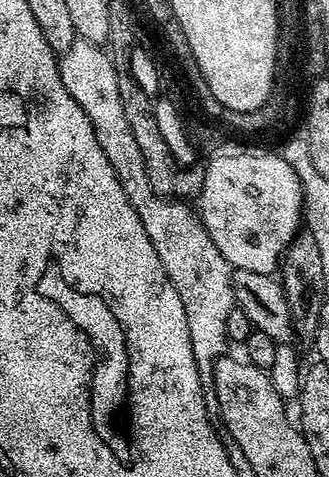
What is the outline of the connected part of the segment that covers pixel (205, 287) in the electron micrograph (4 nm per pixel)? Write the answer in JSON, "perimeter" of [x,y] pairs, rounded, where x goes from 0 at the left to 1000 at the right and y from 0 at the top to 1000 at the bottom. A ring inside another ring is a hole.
{"perimeter":[[[234,80],[216,101],[179,117],[173,140],[191,184],[204,184],[216,210],[264,235],[264,252],[277,252],[277,268],[289,268],[301,310],[313,310],[325,335],[337,335],[337,352],[350,352],[350,369],[362,369],[374,403],[386,403],[410,444],[422,444],[422,461],[435,461],[435,478],[447,478],[447,495],[459,495],[459,512],[471,512],[471,528],[483,528],[483,545],[532,612],[544,612],[544,629],[556,629],[556,654],[568,654],[568,696],[581,696],[581,738],[593,738],[635,883],[669,887],[666,830],[653,830],[647,774],[663,755],[687,748],[684,725],[699,723],[690,662],[711,650],[714,635],[696,547],[666,528],[666,520],[653,520],[641,495],[623,484],[590,434],[587,440],[574,434],[584,430],[571,421],[498,415],[459,394],[422,327],[422,302],[410,302],[410,285],[398,285],[398,268],[386,268],[386,243],[374,243],[334,107],[298,90]]]}

